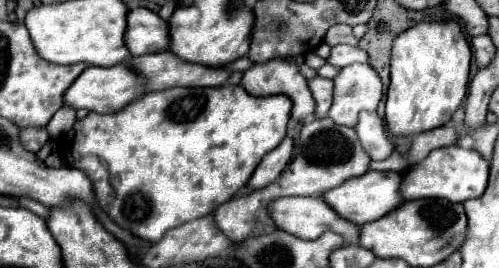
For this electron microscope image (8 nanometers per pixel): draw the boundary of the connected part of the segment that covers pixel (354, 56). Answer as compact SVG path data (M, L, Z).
M336 45L330 51L330 57L326 59L326 63L334 65L334 67L346 67L352 63L366 63L368 55L360 49L360 47L352 47L352 45Z

